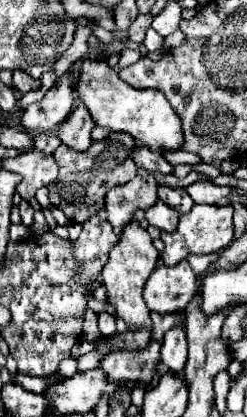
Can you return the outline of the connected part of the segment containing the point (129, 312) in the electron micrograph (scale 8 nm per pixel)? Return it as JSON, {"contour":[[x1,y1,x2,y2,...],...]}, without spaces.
{"contour":[[132,218,124,226,118,244,110,250,108,262,106,262,104,270,102,270,102,282,104,282,106,290,108,290,110,304,116,308,116,316,124,318,124,322,128,324,130,330,136,330,136,328,152,328,150,310,148,310,146,302,142,300,142,288,144,288,148,276,154,272,156,260,158,260,158,250,152,246,152,238]]}

